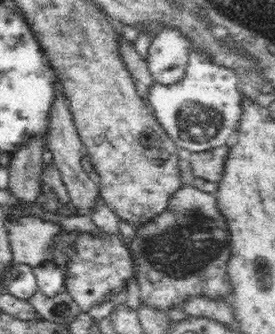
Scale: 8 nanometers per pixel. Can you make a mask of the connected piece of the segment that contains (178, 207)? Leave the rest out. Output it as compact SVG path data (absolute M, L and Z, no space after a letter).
M186 171L186 180L177 193L169 198L169 205L152 221L146 222L138 229L136 237L132 239L131 251L136 255L136 273L140 295L146 307L170 309L184 303L186 297L192 295L209 295L210 297L224 297L228 300L230 281L226 279L226 261L230 259L230 235L224 217L218 213L214 192L199 191L193 185L191 173Z

